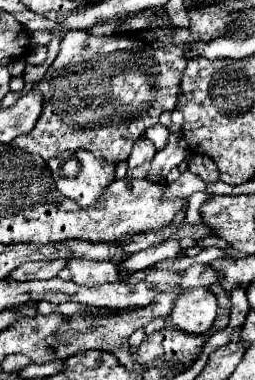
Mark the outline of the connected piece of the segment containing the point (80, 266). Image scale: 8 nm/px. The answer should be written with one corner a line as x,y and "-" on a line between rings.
69,260
67,268
73,272
73,282
81,286
97,286
105,282
117,282
117,266
111,262

